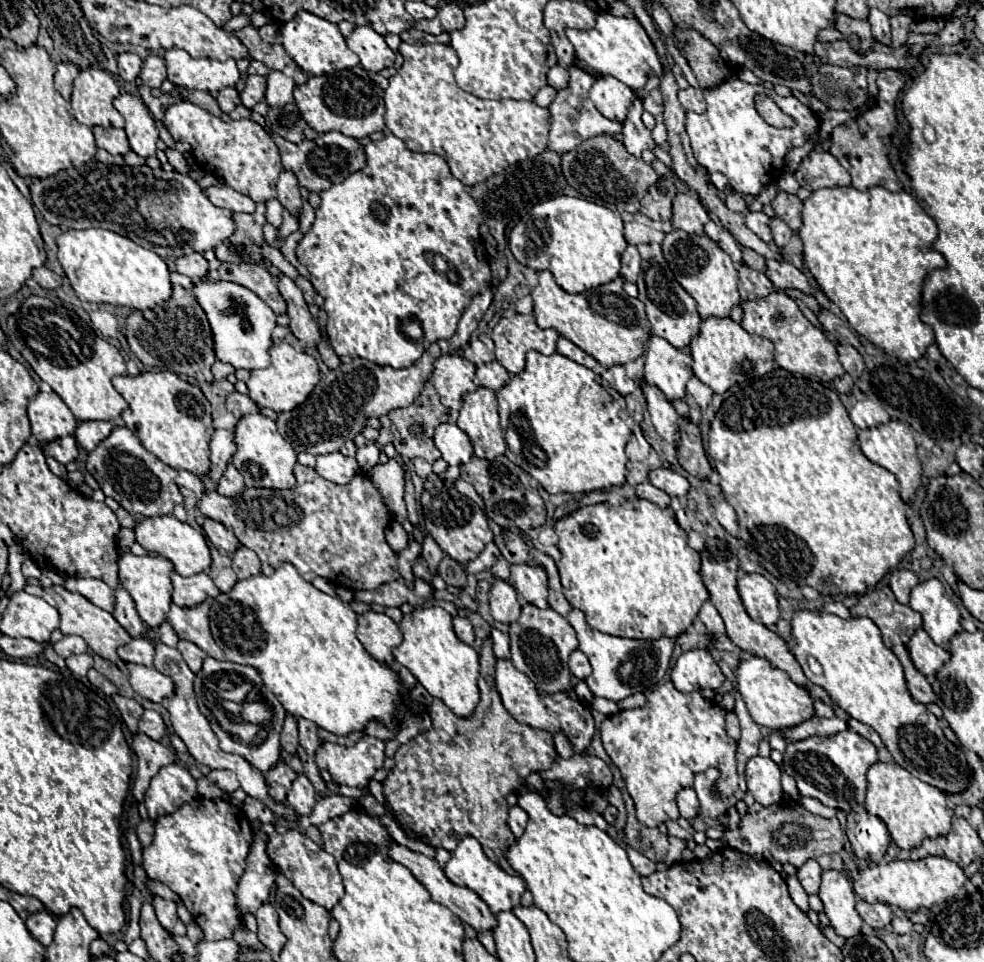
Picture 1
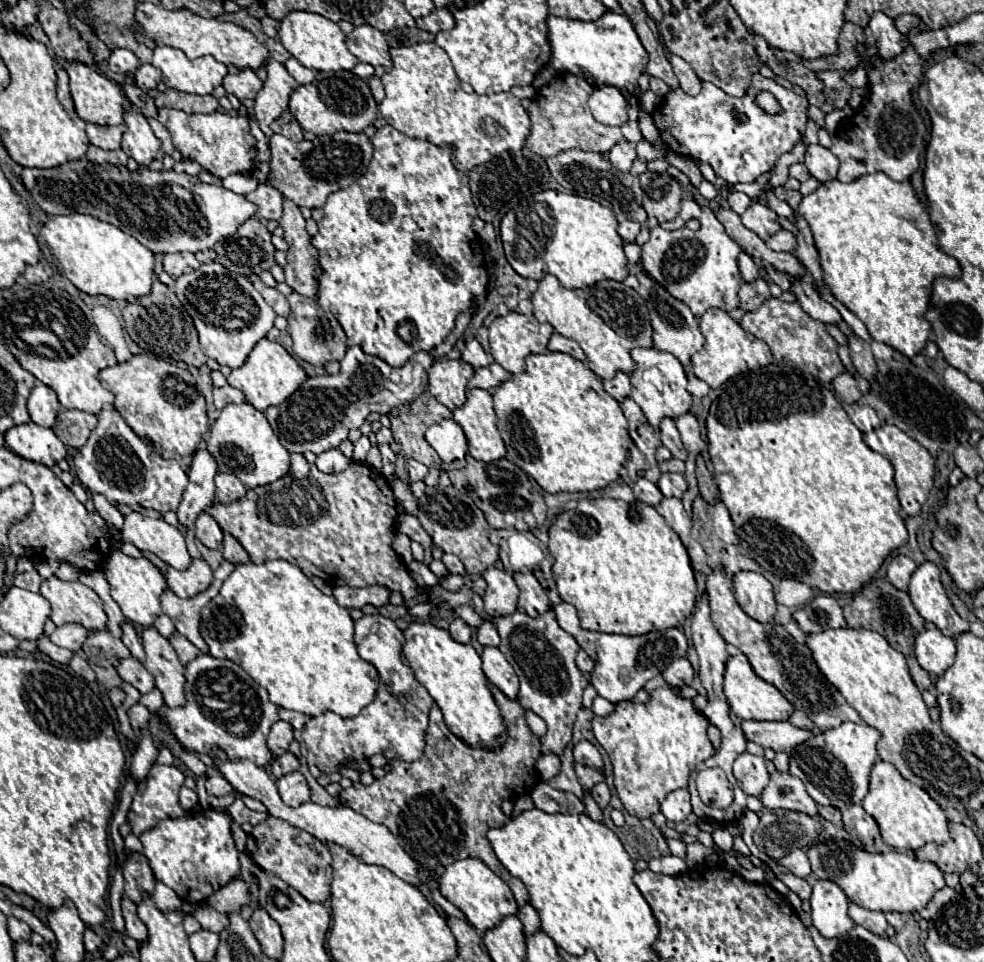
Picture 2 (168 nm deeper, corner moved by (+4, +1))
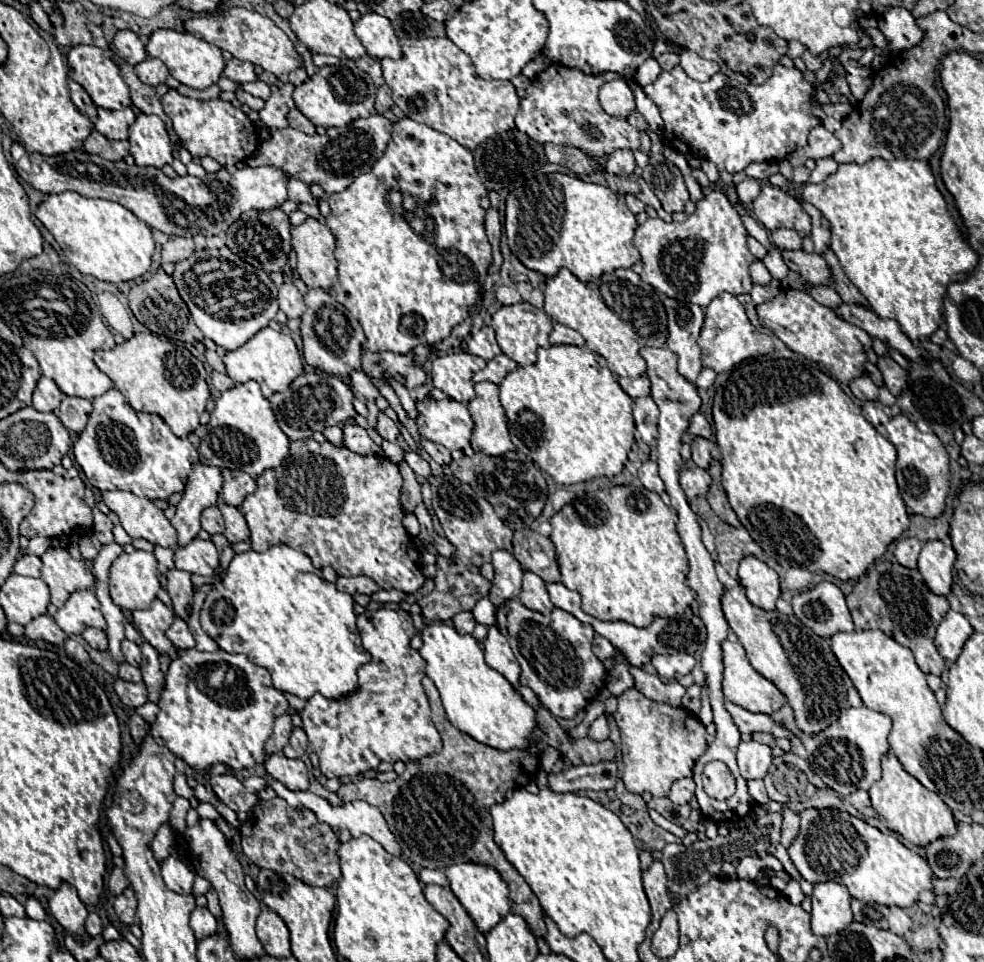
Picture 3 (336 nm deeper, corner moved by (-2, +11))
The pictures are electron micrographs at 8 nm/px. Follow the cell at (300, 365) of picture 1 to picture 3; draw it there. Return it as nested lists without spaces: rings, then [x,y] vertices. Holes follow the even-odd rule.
[[[270,327],[260,329],[242,347],[238,347],[234,351],[226,351],[224,365],[226,365],[228,377],[232,377],[238,383],[246,383],[250,379],[258,381],[258,385],[262,387],[262,395],[264,397],[270,397],[272,393],[288,389],[290,383],[298,375],[302,375],[302,371],[304,371],[304,367],[302,367],[302,355],[296,349],[292,337],[286,335],[286,333],[282,333],[282,331],[274,331]]]

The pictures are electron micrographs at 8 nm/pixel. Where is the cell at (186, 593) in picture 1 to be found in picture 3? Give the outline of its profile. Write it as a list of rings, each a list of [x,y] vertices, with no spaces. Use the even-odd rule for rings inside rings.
[[[196,537],[186,547],[176,549],[174,563],[178,569],[208,577],[218,565],[218,551],[212,541],[202,541],[200,537]]]

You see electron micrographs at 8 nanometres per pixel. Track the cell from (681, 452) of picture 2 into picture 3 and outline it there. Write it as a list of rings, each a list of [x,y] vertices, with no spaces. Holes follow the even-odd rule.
[[[696,439],[692,443],[692,461],[702,467],[702,469],[708,469],[710,463],[712,463],[712,455],[710,451],[714,449],[714,443],[708,441],[708,439]]]

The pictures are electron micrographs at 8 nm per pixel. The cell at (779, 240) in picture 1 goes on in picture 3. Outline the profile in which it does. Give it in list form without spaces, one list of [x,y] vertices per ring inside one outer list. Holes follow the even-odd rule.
[[[778,229],[778,231],[774,231],[770,237],[772,237],[772,243],[774,243],[776,247],[780,247],[780,249],[790,249],[790,251],[802,249],[802,239],[800,239],[800,235],[798,235],[796,231],[792,231],[792,229]]]

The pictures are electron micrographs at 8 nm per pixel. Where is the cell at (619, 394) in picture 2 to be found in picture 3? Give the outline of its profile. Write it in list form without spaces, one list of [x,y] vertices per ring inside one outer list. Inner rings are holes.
[[[642,375],[642,377],[638,377],[638,379],[618,377],[618,383],[620,383],[620,387],[622,387],[622,389],[632,397],[632,399],[650,395],[650,381],[648,381],[646,375]]]

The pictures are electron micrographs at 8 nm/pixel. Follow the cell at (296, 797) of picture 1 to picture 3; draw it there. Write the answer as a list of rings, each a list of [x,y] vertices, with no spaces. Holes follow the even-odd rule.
[[[282,753],[270,755],[264,763],[268,777],[280,781],[290,791],[306,791],[308,789],[308,769],[300,759],[288,759]]]

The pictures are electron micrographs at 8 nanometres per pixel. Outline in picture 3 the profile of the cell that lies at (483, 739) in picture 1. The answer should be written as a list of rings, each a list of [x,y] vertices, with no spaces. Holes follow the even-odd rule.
[[[428,677],[422,679],[422,685],[430,701],[432,721],[444,741],[444,749],[438,755],[428,755],[428,757],[408,763],[406,771],[390,783],[380,783],[378,779],[362,779],[358,783],[340,785],[338,797],[342,799],[342,803],[366,801],[374,805],[376,809],[380,809],[380,813],[384,815],[388,823],[388,829],[404,845],[400,847],[402,855],[412,865],[426,867],[426,869],[446,869],[456,863],[472,861],[472,863],[494,867],[510,889],[508,897],[510,897],[512,913],[524,917],[530,933],[542,939],[546,937],[546,925],[542,921],[542,907],[536,895],[532,893],[532,889],[528,887],[528,883],[524,881],[524,877],[520,877],[520,873],[506,861],[504,853],[494,843],[490,807],[494,803],[504,801],[508,789],[526,787],[530,781],[536,779],[538,769],[540,769],[540,753],[546,745],[558,749],[572,765],[594,765],[600,761],[612,761],[616,755],[616,747],[610,739],[592,741],[590,737],[582,737],[582,739],[570,737],[556,723],[550,711],[542,707],[538,697],[528,687],[516,687],[516,691],[524,697],[524,701],[528,701],[538,711],[536,737],[540,737],[540,741],[536,743],[536,747],[528,751],[492,749],[492,747],[486,747],[474,741],[470,735],[458,731],[454,725],[450,725],[444,713],[444,707],[440,703],[436,685]],[[440,817],[444,819],[446,825],[440,825]]]

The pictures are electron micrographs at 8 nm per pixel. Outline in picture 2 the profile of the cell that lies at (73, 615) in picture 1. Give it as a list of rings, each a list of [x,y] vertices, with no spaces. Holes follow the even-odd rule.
[[[50,577],[40,585],[40,595],[52,605],[50,619],[54,625],[76,623],[88,633],[108,631],[102,599],[80,581],[60,581],[58,577]]]

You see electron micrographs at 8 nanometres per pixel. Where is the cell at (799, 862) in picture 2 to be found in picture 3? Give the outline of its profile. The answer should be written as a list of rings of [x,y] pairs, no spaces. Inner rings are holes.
[[[782,805],[782,845],[788,847],[792,837],[796,837],[798,833],[798,825],[800,825],[800,817],[796,811],[792,811],[790,807]]]

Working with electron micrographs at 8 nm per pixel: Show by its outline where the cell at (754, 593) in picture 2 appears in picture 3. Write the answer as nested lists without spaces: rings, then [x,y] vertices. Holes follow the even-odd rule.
[[[744,557],[738,565],[738,581],[744,585],[748,601],[760,609],[772,611],[780,597],[778,573],[756,557]]]

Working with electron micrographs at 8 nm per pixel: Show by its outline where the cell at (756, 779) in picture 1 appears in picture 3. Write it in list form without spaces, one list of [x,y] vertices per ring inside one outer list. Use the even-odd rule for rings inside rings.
[[[746,741],[738,745],[736,759],[744,779],[762,779],[768,765],[772,765],[772,749],[756,741]]]

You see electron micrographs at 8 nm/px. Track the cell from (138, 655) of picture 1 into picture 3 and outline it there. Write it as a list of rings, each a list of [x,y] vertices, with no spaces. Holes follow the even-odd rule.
[[[86,627],[82,631],[82,637],[84,641],[92,647],[92,649],[98,649],[98,651],[106,651],[108,649],[108,637],[102,629],[94,629],[94,627]]]

